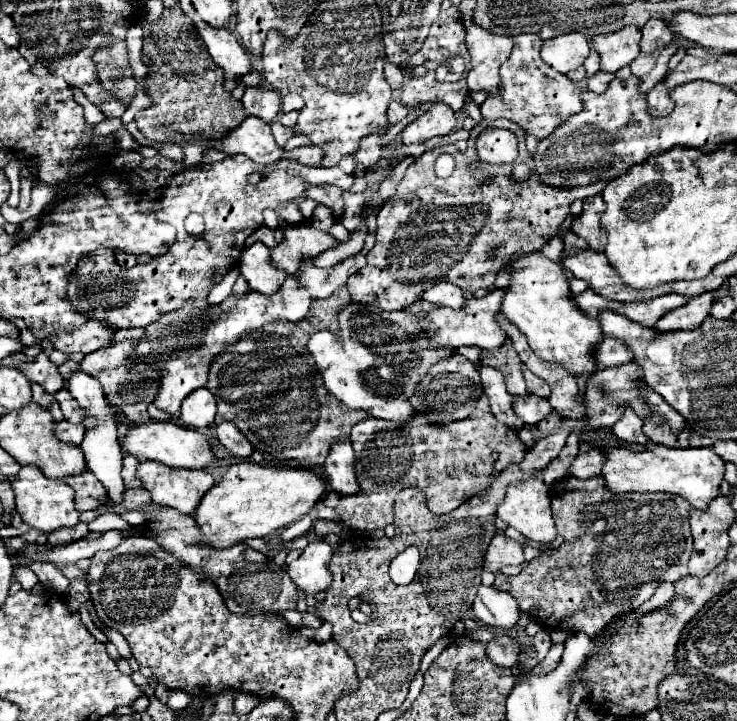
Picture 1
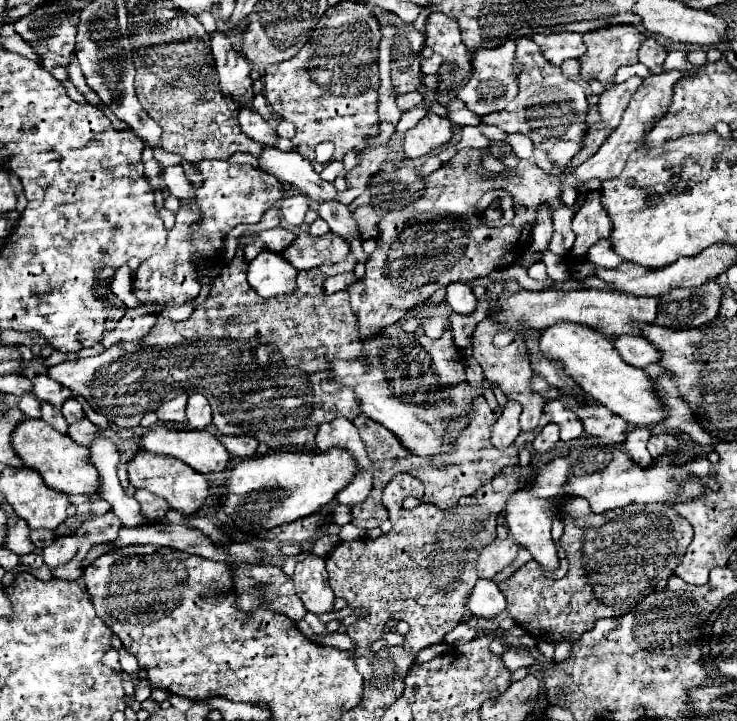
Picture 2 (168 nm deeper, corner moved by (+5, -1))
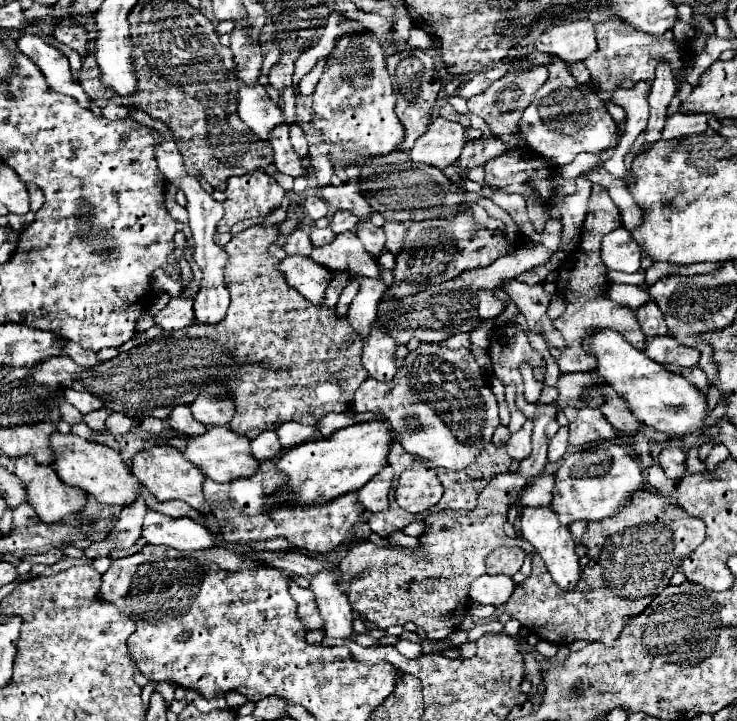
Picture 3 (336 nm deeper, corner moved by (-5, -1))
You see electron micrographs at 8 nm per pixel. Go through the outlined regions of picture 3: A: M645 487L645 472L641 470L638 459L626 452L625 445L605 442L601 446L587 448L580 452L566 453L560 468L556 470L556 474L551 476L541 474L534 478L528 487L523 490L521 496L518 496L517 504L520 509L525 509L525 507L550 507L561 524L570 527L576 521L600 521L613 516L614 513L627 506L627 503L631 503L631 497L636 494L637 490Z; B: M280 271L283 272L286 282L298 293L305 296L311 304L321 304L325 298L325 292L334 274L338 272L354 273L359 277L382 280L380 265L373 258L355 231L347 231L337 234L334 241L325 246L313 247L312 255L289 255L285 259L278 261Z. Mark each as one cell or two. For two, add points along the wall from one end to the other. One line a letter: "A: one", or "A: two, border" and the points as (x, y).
A: two, border (554, 475), (551, 491), (549, 506)
B: two, border (309, 257), (322, 264), (334, 273)

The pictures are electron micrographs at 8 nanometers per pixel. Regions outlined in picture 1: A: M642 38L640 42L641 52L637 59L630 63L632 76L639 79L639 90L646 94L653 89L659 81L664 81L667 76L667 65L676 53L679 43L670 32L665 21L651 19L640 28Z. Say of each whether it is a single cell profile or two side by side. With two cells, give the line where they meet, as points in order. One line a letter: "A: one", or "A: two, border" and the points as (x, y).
A: two, border (674, 41), (672, 40), (664, 47), (656, 49), (652, 53), (641, 52)

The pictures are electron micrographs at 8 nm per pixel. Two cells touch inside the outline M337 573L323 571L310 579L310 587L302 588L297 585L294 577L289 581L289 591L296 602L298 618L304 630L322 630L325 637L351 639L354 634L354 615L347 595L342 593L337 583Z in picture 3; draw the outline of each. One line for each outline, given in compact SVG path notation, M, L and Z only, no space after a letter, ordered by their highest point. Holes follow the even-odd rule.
M323 571L314 575L310 579L310 590L312 590L315 600L317 602L320 617L322 617L324 626L325 637L351 639L354 634L353 622L354 615L352 607L347 595L342 593L337 583L337 573L331 571Z
M294 577L289 581L289 591L296 602L298 618L304 630L322 630L325 626L318 610L315 596L309 588L302 588L297 585Z

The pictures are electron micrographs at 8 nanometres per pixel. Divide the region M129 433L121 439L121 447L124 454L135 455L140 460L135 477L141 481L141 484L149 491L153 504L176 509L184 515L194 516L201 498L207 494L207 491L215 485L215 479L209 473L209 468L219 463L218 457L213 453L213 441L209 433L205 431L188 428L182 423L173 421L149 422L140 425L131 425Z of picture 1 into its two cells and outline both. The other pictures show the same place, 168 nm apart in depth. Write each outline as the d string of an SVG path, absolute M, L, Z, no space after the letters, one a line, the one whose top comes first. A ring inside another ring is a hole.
M173 421L149 422L140 425L131 425L129 433L121 439L121 447L124 454L135 455L143 461L158 461L169 468L205 469L208 470L214 464L219 463L218 457L213 453L213 441L209 433L205 431L188 428L182 423Z
M148 460L139 462L136 470L135 477L149 491L154 505L170 507L189 516L194 516L201 498L215 485L215 479L209 469L169 468L158 461Z

